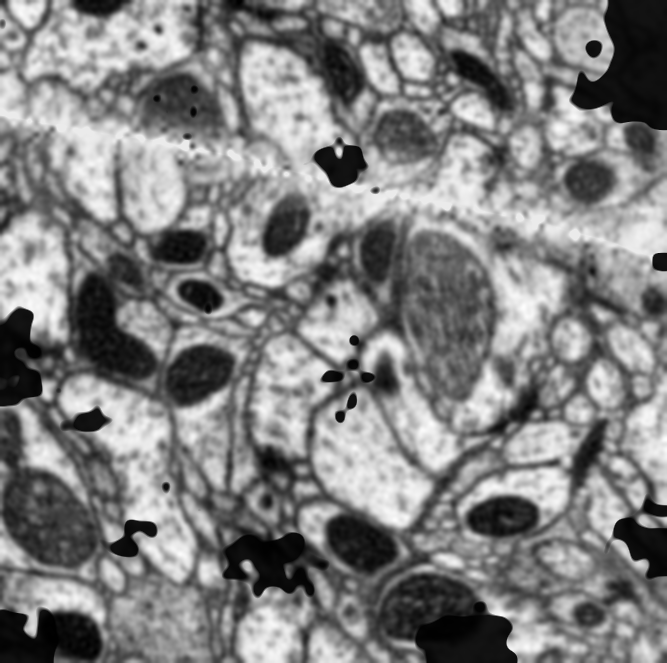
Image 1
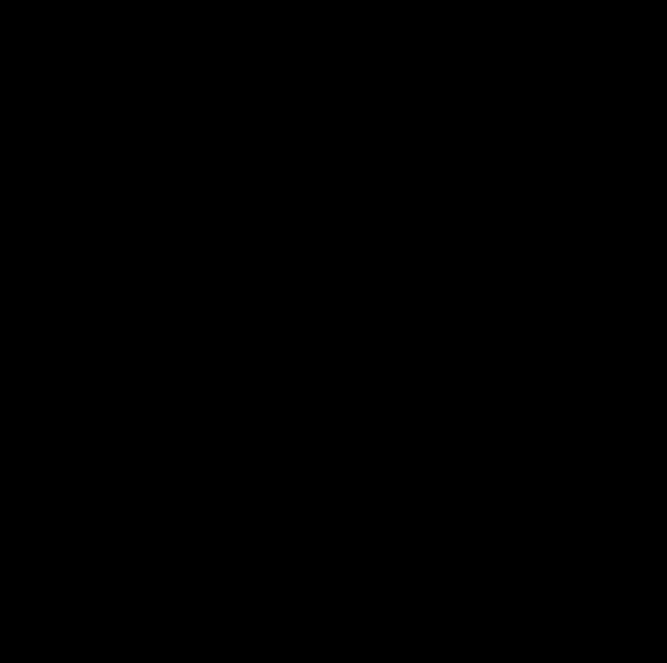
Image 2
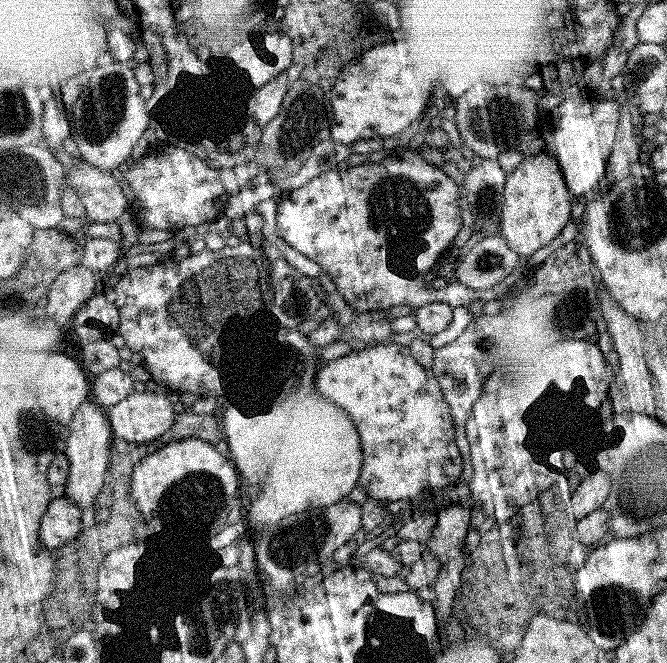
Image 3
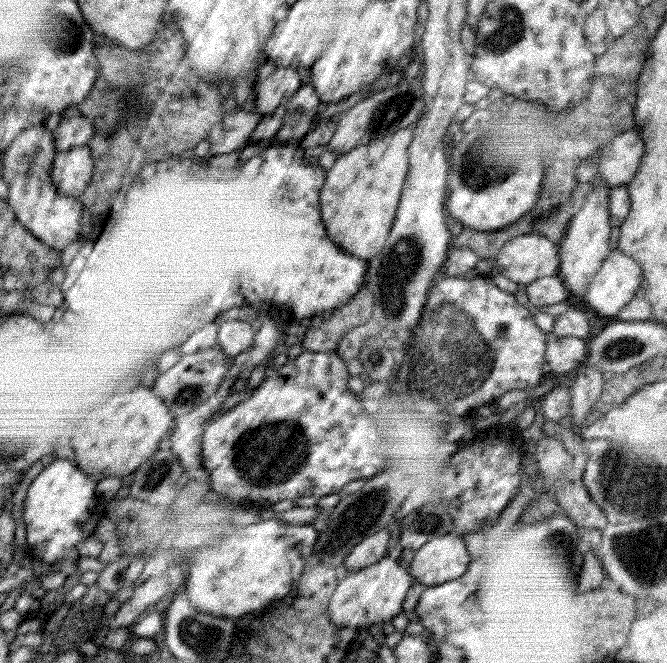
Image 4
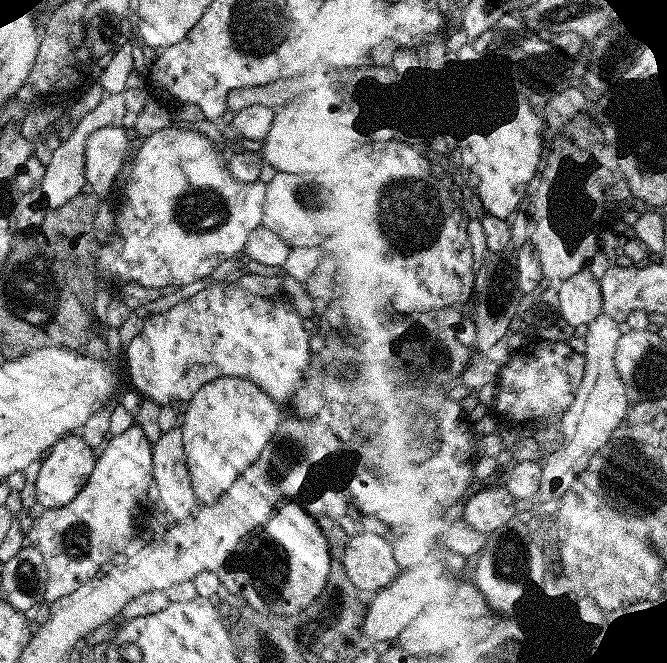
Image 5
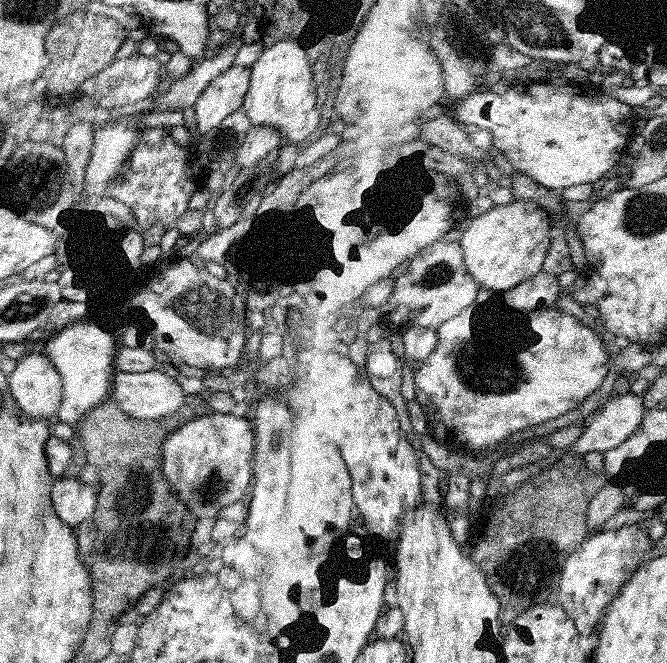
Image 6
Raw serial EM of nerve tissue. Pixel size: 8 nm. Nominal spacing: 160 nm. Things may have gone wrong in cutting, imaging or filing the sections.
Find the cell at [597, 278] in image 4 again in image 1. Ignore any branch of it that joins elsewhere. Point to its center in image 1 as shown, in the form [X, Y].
[605, 385]

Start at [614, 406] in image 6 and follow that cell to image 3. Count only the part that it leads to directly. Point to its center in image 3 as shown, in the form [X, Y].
[654, 476]

